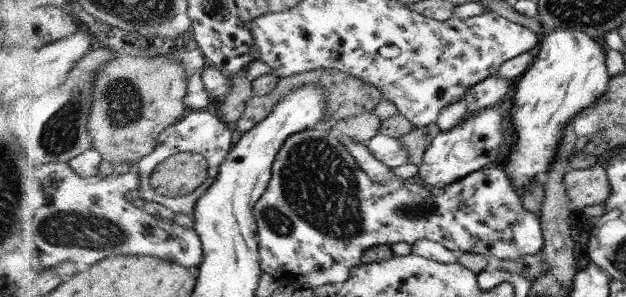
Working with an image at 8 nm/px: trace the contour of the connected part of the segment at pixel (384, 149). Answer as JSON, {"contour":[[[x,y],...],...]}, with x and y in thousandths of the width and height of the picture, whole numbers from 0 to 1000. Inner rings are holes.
{"contour":[[[602,448],[586,485],[593,519],[623,569],[658,539],[652,498],[626,458]]]}

